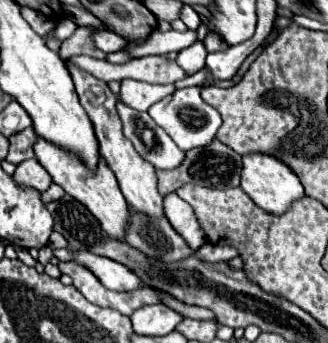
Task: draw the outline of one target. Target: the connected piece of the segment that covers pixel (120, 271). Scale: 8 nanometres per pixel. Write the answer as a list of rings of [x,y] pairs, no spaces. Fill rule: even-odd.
[[[54,249],[54,257],[58,257],[60,261],[76,261],[80,265],[84,265],[88,271],[92,271],[98,281],[112,291],[134,291],[140,289],[142,283],[140,279],[136,279],[136,275],[132,275],[132,271],[128,271],[128,267],[106,259],[106,257],[98,257],[92,255],[88,251],[72,251],[72,249]]]

